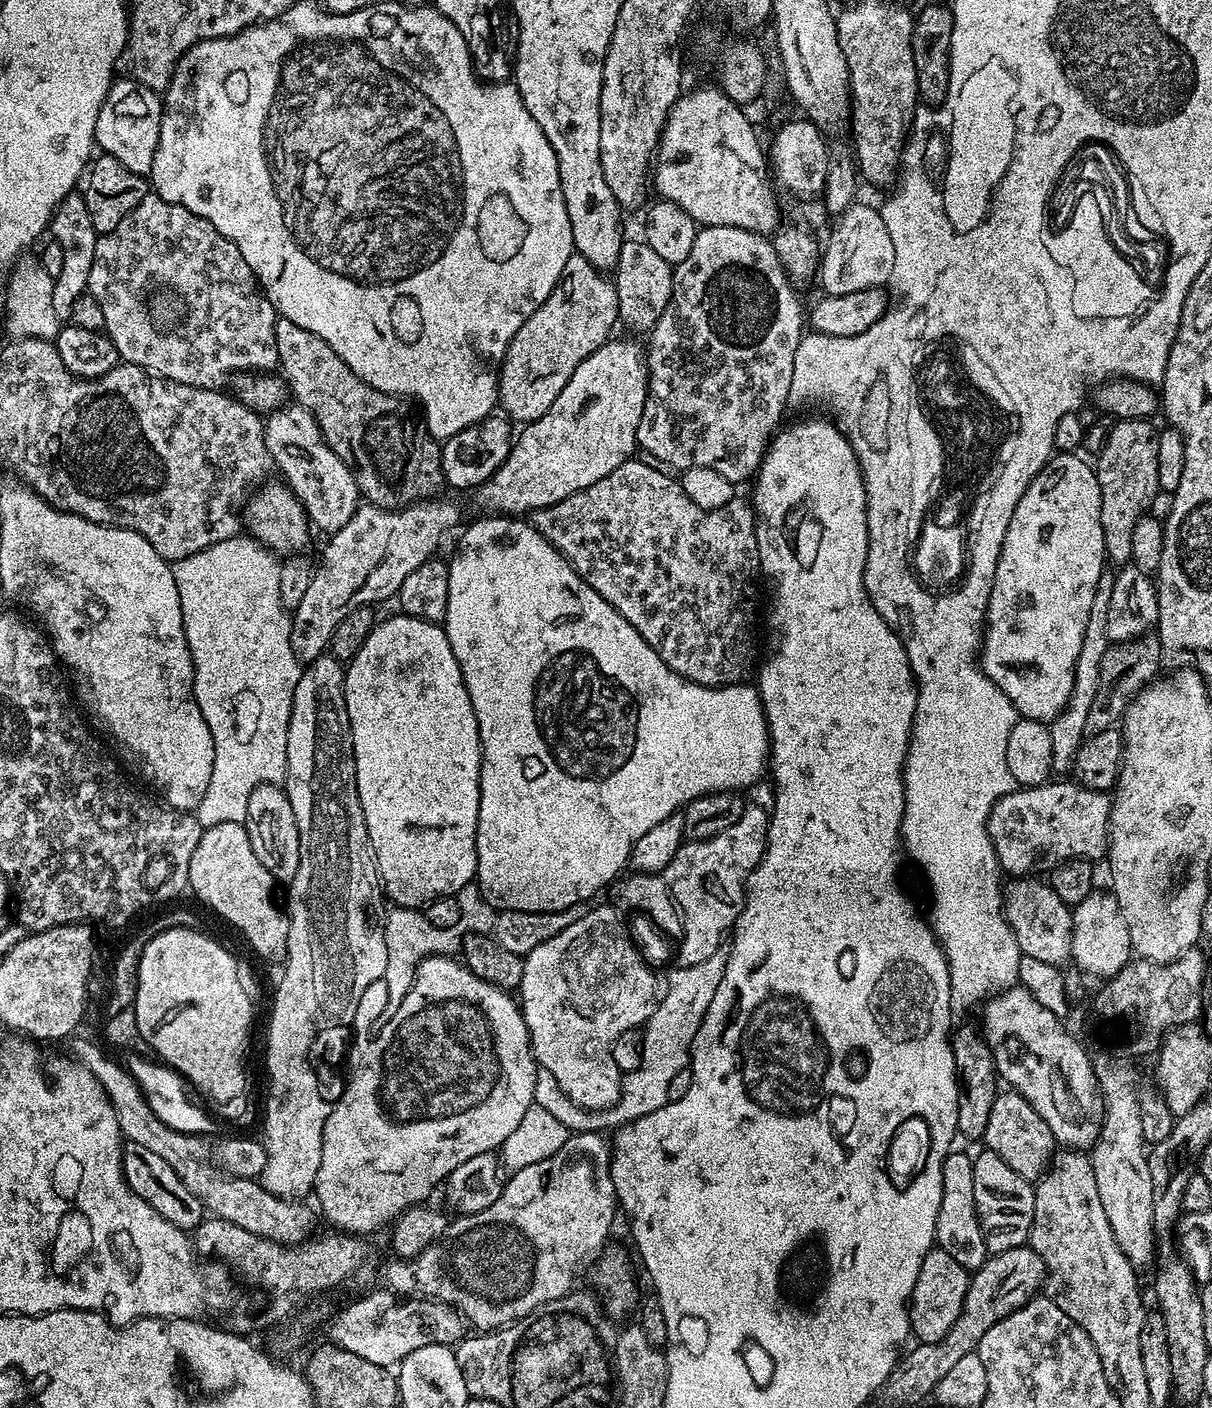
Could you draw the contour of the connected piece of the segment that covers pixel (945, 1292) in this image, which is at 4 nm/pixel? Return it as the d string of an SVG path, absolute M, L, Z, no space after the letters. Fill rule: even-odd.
M933 1246L922 1258L922 1266L918 1270L918 1280L914 1282L912 1298L908 1305L908 1323L913 1337L920 1339L921 1345L937 1344L950 1334L950 1326L958 1322L958 1314L962 1314L962 1306L966 1302L966 1290L970 1279L969 1269L958 1266L946 1250Z

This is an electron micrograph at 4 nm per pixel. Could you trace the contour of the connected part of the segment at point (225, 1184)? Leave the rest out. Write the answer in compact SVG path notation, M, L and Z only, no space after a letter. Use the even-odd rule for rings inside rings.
M88 1040L78 1041L72 1052L71 1055L90 1069L94 1078L98 1078L98 1082L104 1087L104 1093L108 1095L108 1101L116 1111L121 1133L131 1143L146 1146L153 1154L166 1158L166 1162L174 1166L178 1178L182 1178L186 1187L192 1189L192 1193L203 1202L205 1209L215 1219L234 1222L234 1226L242 1226L242 1230L250 1230L250 1234L258 1234L279 1244L299 1246L309 1239L313 1229L311 1230L312 1212L307 1208L307 1203L278 1198L270 1194L270 1190L266 1190L259 1179L230 1176L215 1167L207 1168L204 1164L196 1168L196 1144L192 1141L195 1139L190 1138L189 1133L166 1126L162 1118L154 1114L143 1090L136 1085L136 1080L123 1063L115 1064L110 1057L104 1056L98 1045L91 1044Z

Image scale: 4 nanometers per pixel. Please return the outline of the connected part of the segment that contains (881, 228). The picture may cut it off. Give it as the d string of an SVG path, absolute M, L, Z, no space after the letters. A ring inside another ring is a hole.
M856 200L848 205L848 208L835 217L835 224L828 238L825 239L821 253L821 264L818 273L827 295L837 296L838 294L850 294L856 290L885 285L892 277L894 264L894 242L890 239L889 230L886 229L885 220L882 218L879 209L873 205L862 204Z

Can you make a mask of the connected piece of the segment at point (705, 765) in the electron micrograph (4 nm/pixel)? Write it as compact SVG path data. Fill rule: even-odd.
M492 514L484 519L488 520L474 521L461 534L460 545L457 546L452 560L450 559L448 564L450 570L450 602L446 602L446 618L442 622L442 627L448 634L450 646L454 650L454 658L458 658L458 666L462 670L462 678L466 682L466 690L470 694L470 702L474 706L474 714L478 718L478 730L480 731L480 805L478 806L478 830L476 831L475 883L478 885L478 890L484 896L487 904L491 908L502 912L506 910L530 910L531 912L566 910L575 904L591 901L591 896L599 888L606 887L612 879L615 881L625 871L623 868L626 868L628 856L634 850L634 842L638 842L638 838L642 838L642 834L646 834L646 830L658 826L658 822L662 822L662 818L670 818L670 814L683 809L685 805L700 796L707 796L709 793L716 792L745 790L744 788L750 787L763 772L765 775L766 761L770 756L768 723L764 720L764 707L760 701L760 693L753 685L751 688L751 683L741 682L739 684L727 684L721 688L711 688L710 686L690 682L685 676L679 676L677 672L670 670L666 666L666 662L662 662L662 658L658 658L658 654L654 654L654 650L648 645L646 638L642 638L642 634L638 634L638 630L634 630L634 626L630 626L630 622L626 622L626 618L622 618L622 614L618 614L618 610L614 610L614 606L610 606L610 602L606 602L606 598L602 598L602 594L595 592L588 585L588 581L583 580L570 566L568 559L527 519L509 518L504 514Z

